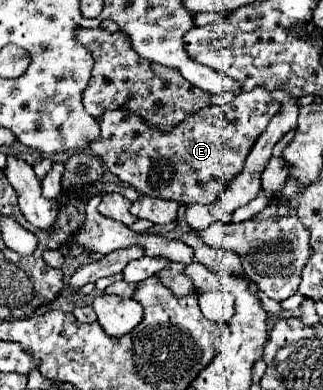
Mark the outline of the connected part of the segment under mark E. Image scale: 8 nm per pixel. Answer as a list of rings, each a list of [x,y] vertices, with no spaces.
[[[255,87],[255,91],[239,93],[229,105],[205,107],[203,111],[199,111],[199,115],[191,115],[191,119],[179,123],[179,127],[175,127],[171,133],[155,131],[153,127],[147,127],[147,123],[143,123],[143,119],[139,119],[137,115],[127,115],[127,111],[107,111],[107,115],[99,119],[101,139],[91,143],[89,149],[93,155],[103,159],[107,169],[117,175],[121,183],[135,187],[141,195],[173,199],[183,205],[217,203],[223,195],[223,189],[243,169],[243,163],[251,147],[255,145],[255,139],[265,131],[271,117],[279,111],[281,103],[275,101],[265,87]]]

